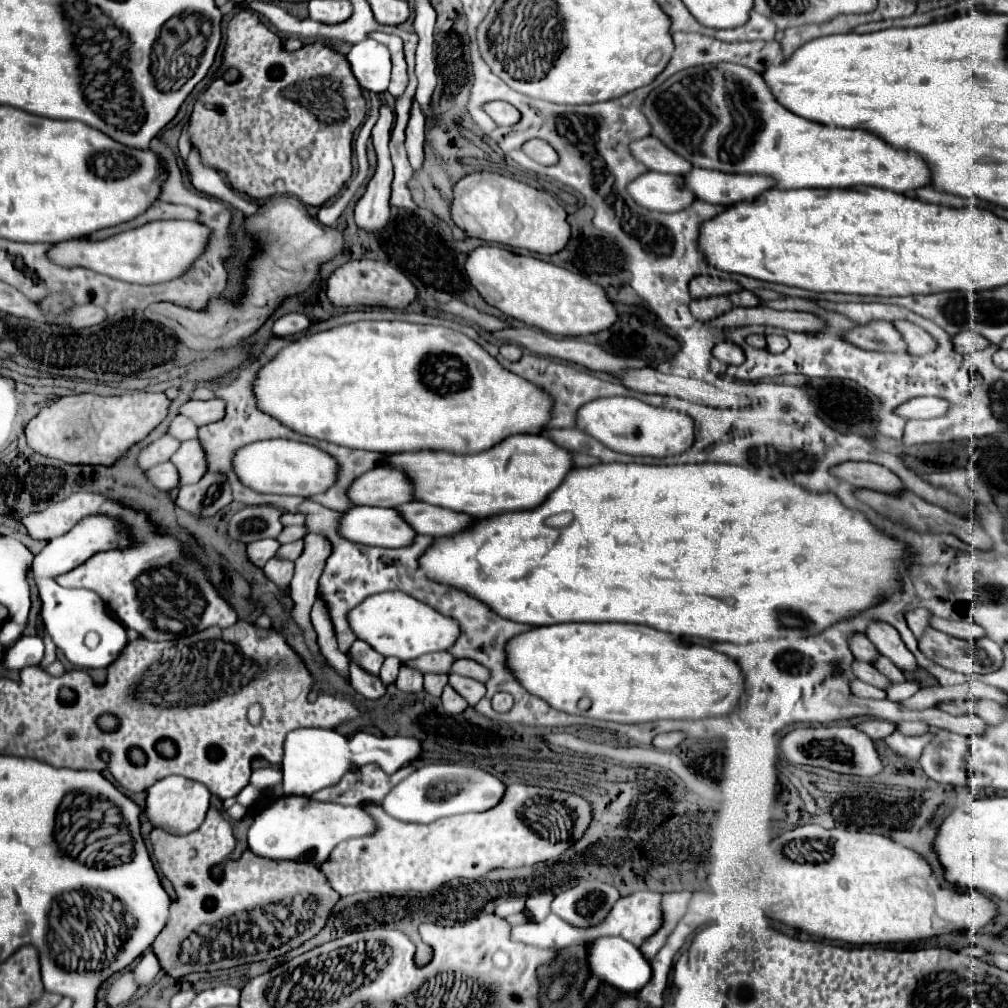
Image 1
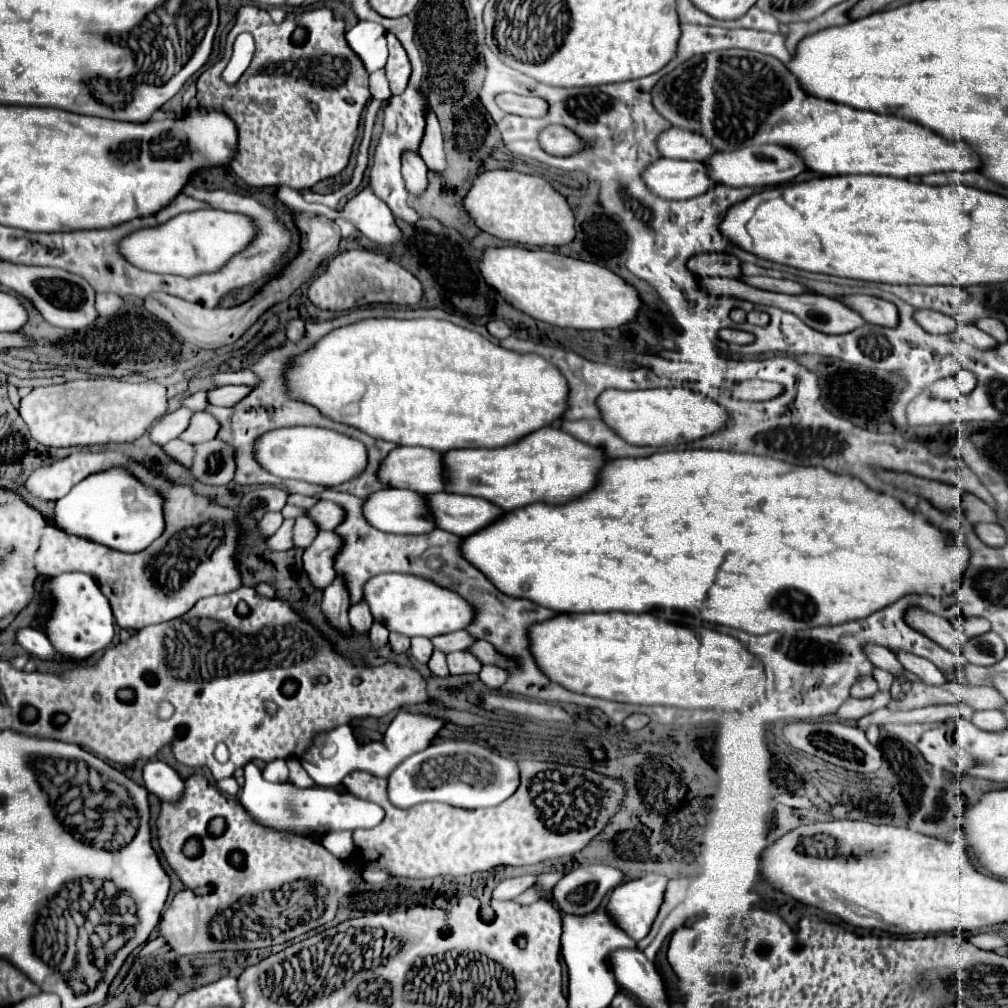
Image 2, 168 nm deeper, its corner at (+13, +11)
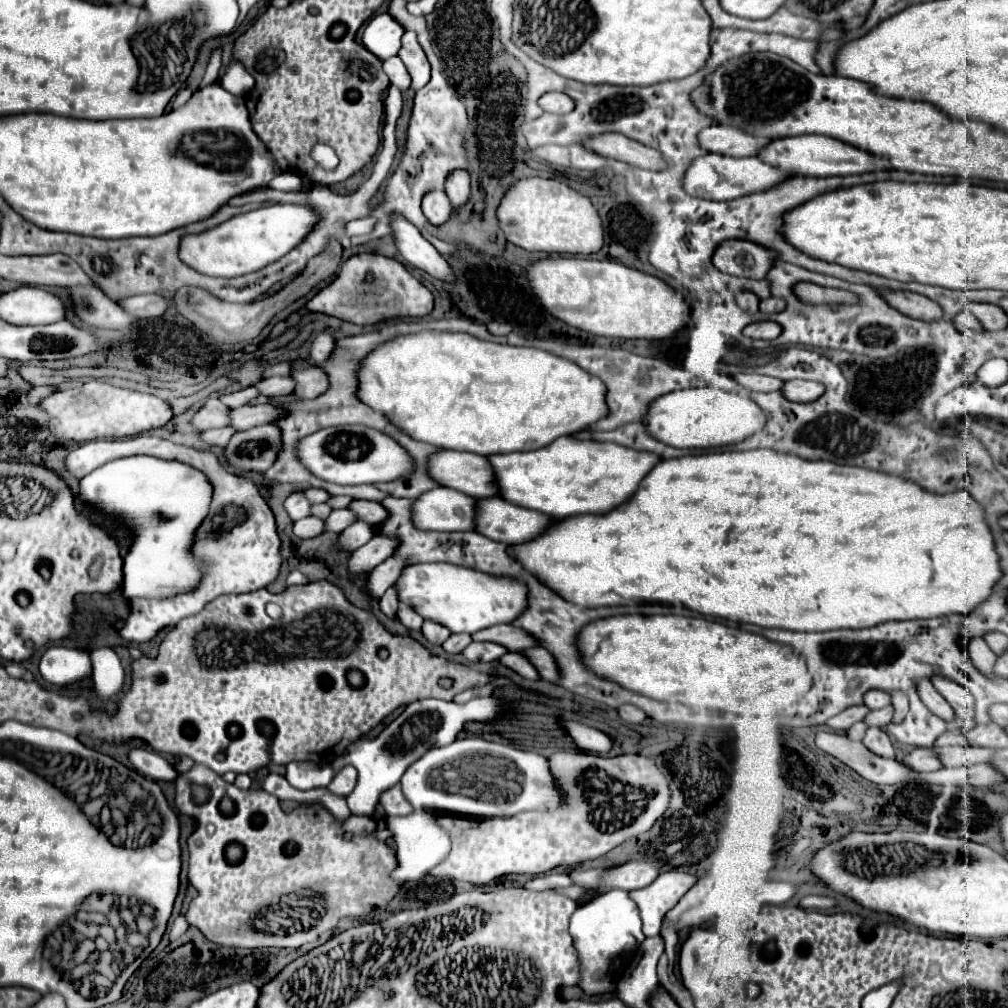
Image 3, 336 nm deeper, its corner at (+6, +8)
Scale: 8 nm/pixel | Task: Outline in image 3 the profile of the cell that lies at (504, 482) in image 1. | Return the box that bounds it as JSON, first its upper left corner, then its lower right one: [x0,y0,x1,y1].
[487,435,659,519]

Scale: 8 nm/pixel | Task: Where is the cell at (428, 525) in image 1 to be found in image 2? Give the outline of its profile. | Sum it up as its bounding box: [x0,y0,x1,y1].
[426,492,504,538]

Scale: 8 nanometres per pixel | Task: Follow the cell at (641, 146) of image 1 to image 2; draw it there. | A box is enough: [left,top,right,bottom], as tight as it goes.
[658,128,714,160]

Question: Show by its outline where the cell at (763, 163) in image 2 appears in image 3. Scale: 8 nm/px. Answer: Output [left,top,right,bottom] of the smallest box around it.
[757,135,887,177]

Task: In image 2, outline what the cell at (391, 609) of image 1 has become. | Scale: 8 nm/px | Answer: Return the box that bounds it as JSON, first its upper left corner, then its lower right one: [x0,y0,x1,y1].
[364,572,474,636]

